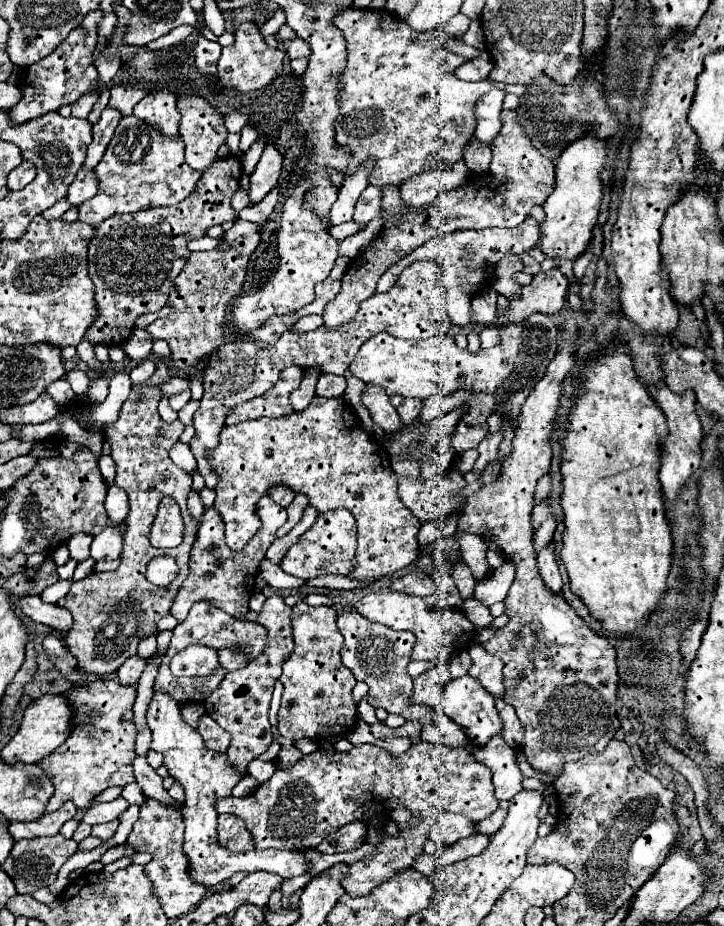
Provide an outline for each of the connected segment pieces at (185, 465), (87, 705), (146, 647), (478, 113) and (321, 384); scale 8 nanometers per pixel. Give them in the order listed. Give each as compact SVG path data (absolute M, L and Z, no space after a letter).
M177 441L177 443L171 447L171 459L173 459L175 465L179 465L179 467L181 467L183 471L187 471L187 473L191 473L191 471L197 467L197 461L195 461L189 445L187 445L187 443L181 443L181 441Z
M93 681L85 687L71 691L69 703L73 705L73 731L69 739L39 765L51 775L55 793L49 799L47 813L57 811L65 801L73 801L79 809L89 809L93 799L113 785L133 783L133 759L135 759L135 725L133 725L133 701L137 691L115 681Z
M147 637L145 641L141 641L141 645L139 645L139 655L141 655L143 659L149 659L155 651L157 651L157 639L155 639L155 637Z
M493 89L493 91L489 91L487 95L483 95L477 101L477 107L475 107L475 123L477 123L475 137L481 143L487 143L489 145L493 141L493 137L501 129L499 113L501 113L503 97L505 97L505 91L503 89Z
M319 375L317 381L317 395L321 397L343 397L345 391L345 379L343 377L335 377L335 375Z

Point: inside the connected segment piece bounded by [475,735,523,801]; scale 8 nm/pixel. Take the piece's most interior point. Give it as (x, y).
(497, 755)

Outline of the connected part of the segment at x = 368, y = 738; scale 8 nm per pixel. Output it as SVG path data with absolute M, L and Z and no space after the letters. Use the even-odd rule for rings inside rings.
M359 721L359 725L357 725L353 731L349 731L347 739L349 739L353 745L363 745L363 743L371 743L371 745L375 745L375 743L377 743L377 739L371 735L369 725L367 725L365 721Z

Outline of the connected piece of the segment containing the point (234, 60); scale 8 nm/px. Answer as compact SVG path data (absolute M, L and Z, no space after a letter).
M241 23L235 35L237 35L237 41L231 47L225 47L221 51L221 57L217 63L221 83L239 93L249 93L269 85L283 69L283 51L273 49L263 41L257 23Z

